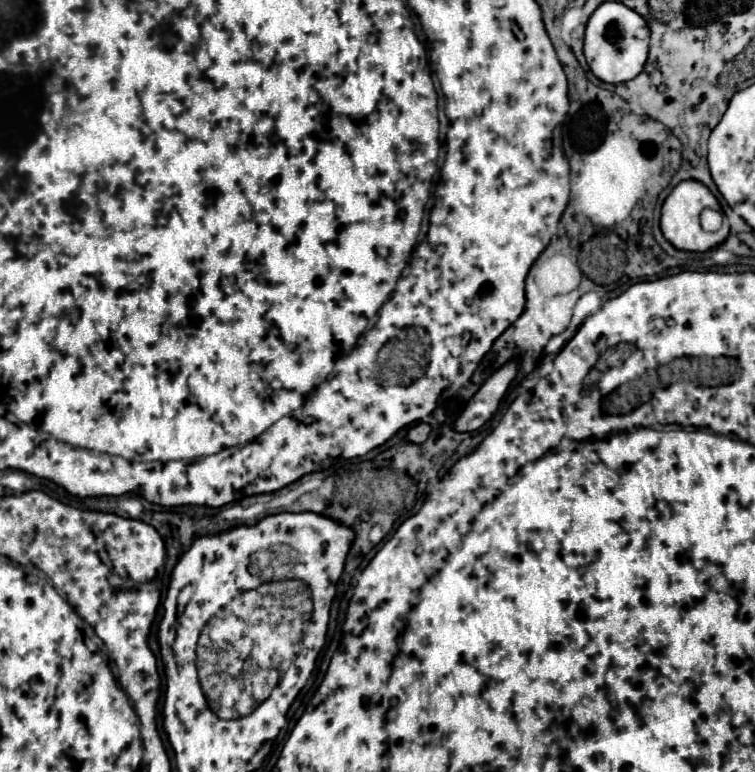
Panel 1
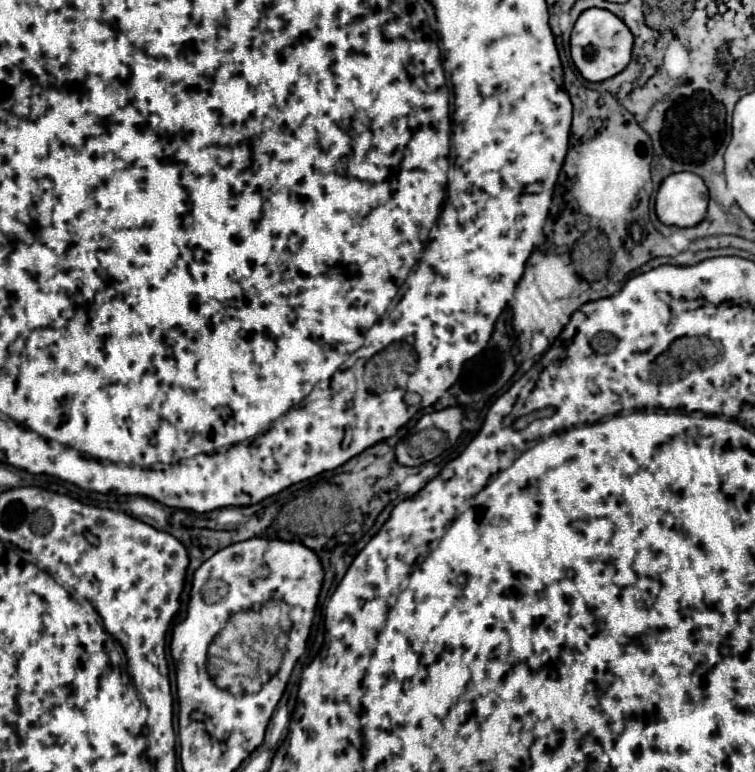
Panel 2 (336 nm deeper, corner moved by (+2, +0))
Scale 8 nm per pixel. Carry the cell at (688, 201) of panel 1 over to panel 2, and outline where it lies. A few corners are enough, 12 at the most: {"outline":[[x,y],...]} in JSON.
{"outline":[[699,175],[663,179],[655,211],[661,223],[693,227],[707,213]]}

